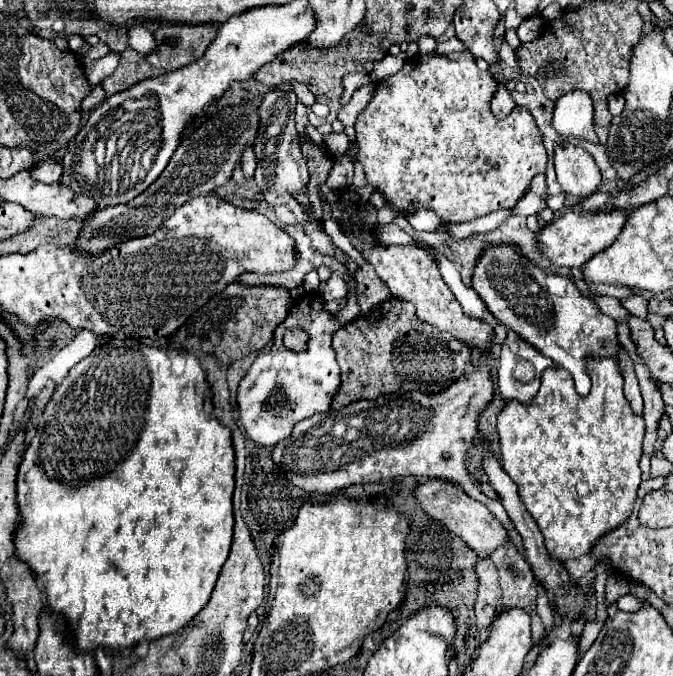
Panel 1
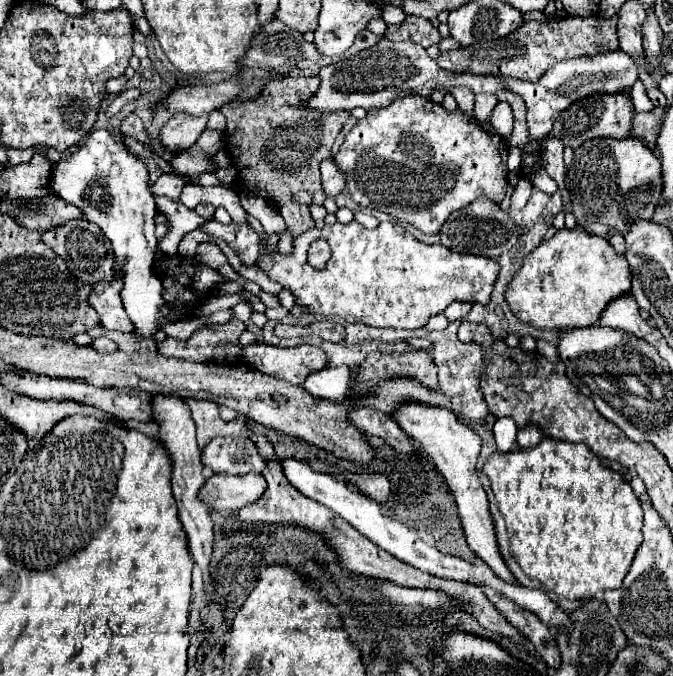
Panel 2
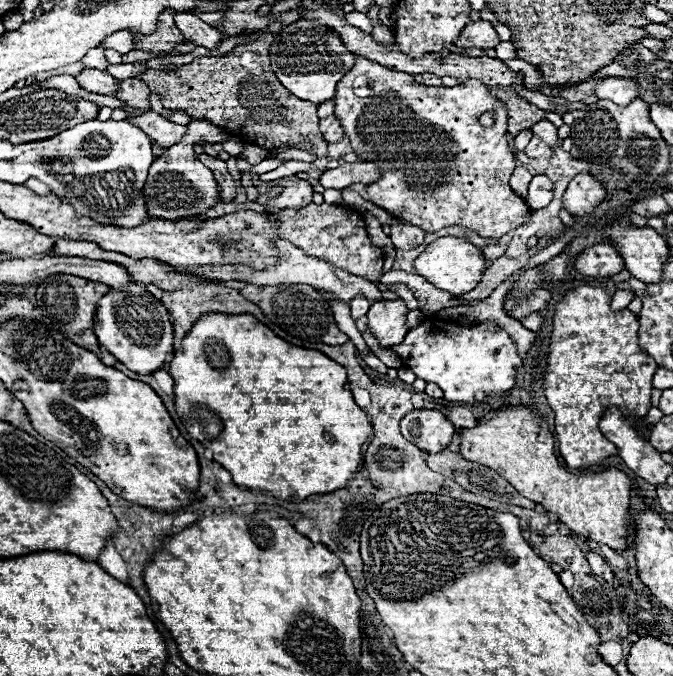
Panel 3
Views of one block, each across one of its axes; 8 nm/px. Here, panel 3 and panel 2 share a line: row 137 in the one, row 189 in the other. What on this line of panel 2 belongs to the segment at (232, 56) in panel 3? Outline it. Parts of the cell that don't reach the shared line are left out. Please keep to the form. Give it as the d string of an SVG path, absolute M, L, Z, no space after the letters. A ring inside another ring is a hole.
M284 76L270 80L270 84L266 84L266 88L252 100L234 100L218 108L226 116L226 144L230 144L230 148L240 148L240 162L234 162L238 168L238 178L232 186L238 192L262 196L266 200L272 198L272 206L286 220L288 232L294 238L314 228L310 204L324 204L326 200L324 190L320 188L320 162L332 158L332 144L346 120L352 116L350 110L318 112L304 106L304 102L316 94L318 86L318 76ZM300 190L312 194L310 204L300 204L294 200Z

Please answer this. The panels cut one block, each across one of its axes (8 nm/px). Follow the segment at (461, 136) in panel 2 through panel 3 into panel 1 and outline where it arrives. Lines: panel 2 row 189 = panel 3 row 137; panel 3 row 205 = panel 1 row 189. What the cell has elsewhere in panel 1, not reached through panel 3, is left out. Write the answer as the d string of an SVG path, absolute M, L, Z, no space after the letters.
M468 50L464 52L454 52L454 54L448 54L448 56L438 56L438 54L416 54L412 58L406 60L406 64L402 66L402 70L394 76L388 76L384 80L380 80L376 84L376 92L372 96L372 100L368 102L368 106L362 110L362 114L358 116L356 124L354 124L354 130L356 130L356 142L358 142L358 162L364 166L364 172L366 172L366 180L370 186L374 186L384 198L386 198L386 204L390 204L396 212L402 212L404 216L410 216L414 214L416 210L420 208L426 208L426 210L432 210L436 212L442 220L446 222L470 222L474 218L480 218L480 216L486 216L494 210L500 210L500 208L512 208L516 206L516 202L524 196L524 192L528 190L530 186L530 180L538 174L538 172L544 172L546 170L546 162L548 162L548 152L544 148L544 140L542 140L542 134L532 118L532 114L522 108L522 106L516 106L512 110L512 114L506 118L506 120L498 120L492 112L490 112L490 100L494 98L498 90L498 82L494 80L494 76L486 70L478 70L476 68L476 62L472 58L472 54Z

